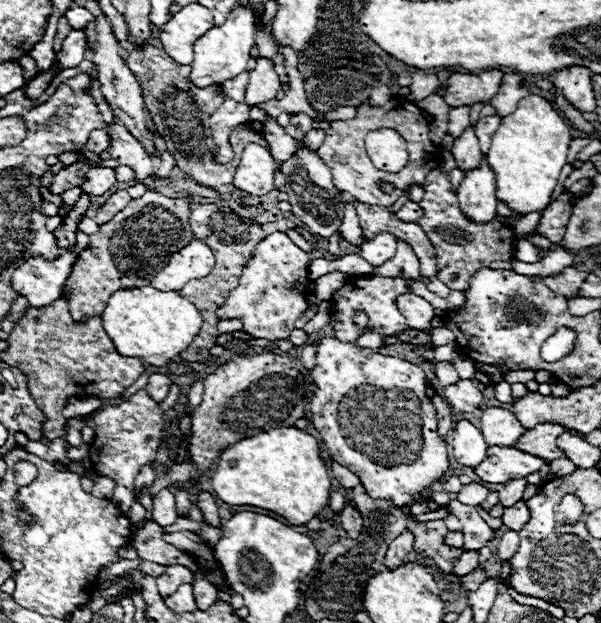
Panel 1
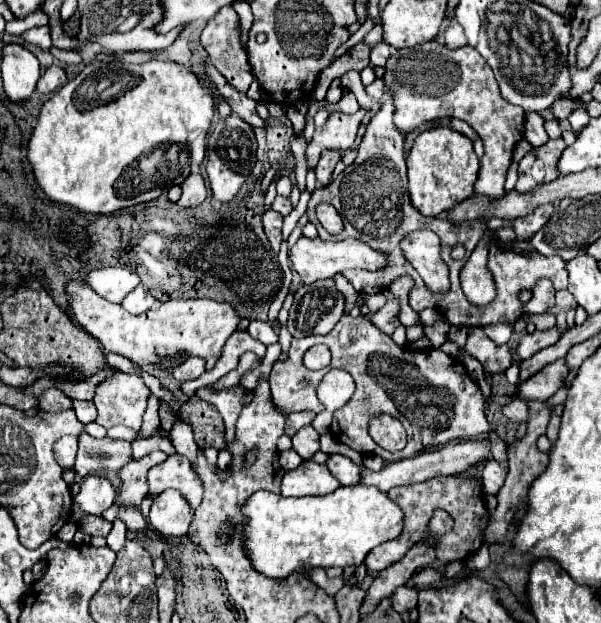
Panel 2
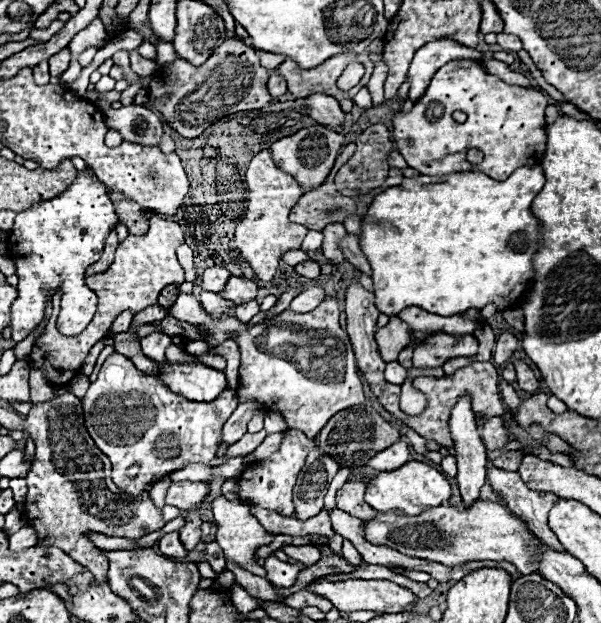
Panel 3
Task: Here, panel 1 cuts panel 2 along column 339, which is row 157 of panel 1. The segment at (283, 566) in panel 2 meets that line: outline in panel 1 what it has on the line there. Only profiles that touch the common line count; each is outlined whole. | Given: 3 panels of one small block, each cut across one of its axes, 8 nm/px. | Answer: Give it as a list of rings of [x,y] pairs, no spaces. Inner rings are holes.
[[[530,94],[518,102],[516,110],[502,118],[492,146],[488,150],[488,162],[496,174],[496,198],[508,202],[516,212],[528,214],[548,206],[550,194],[558,184],[558,174],[568,164],[568,144],[572,140],[568,122],[554,106],[536,94]]]

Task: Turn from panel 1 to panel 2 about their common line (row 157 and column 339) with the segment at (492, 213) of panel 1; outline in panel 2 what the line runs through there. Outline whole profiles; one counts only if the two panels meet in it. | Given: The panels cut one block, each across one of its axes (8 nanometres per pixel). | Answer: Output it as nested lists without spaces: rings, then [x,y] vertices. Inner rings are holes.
[[[306,460],[298,468],[286,470],[280,492],[282,496],[322,496],[334,492],[338,486],[340,482],[324,464]]]

